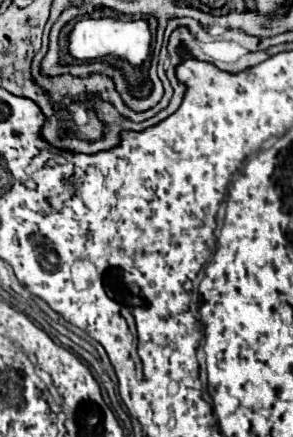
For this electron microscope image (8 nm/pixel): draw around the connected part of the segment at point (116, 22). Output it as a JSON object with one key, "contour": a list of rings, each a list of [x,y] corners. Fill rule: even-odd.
{"contour":[[[84,17],[76,21],[72,31],[68,33],[68,53],[76,61],[92,61],[92,59],[102,59],[108,55],[116,55],[122,61],[128,61],[130,65],[144,65],[150,61],[150,43],[152,43],[152,33],[148,19],[120,19],[120,17]]]}

